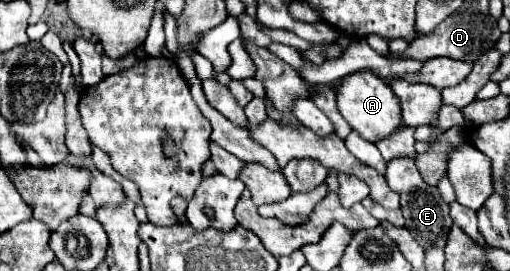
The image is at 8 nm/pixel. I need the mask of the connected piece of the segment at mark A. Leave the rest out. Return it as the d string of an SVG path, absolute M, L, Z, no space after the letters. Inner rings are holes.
M355 72L347 74L337 84L337 108L341 116L349 122L349 126L359 132L365 140L377 142L385 136L389 136L397 126L401 126L401 114L399 114L399 100L383 82L379 76L371 72Z

